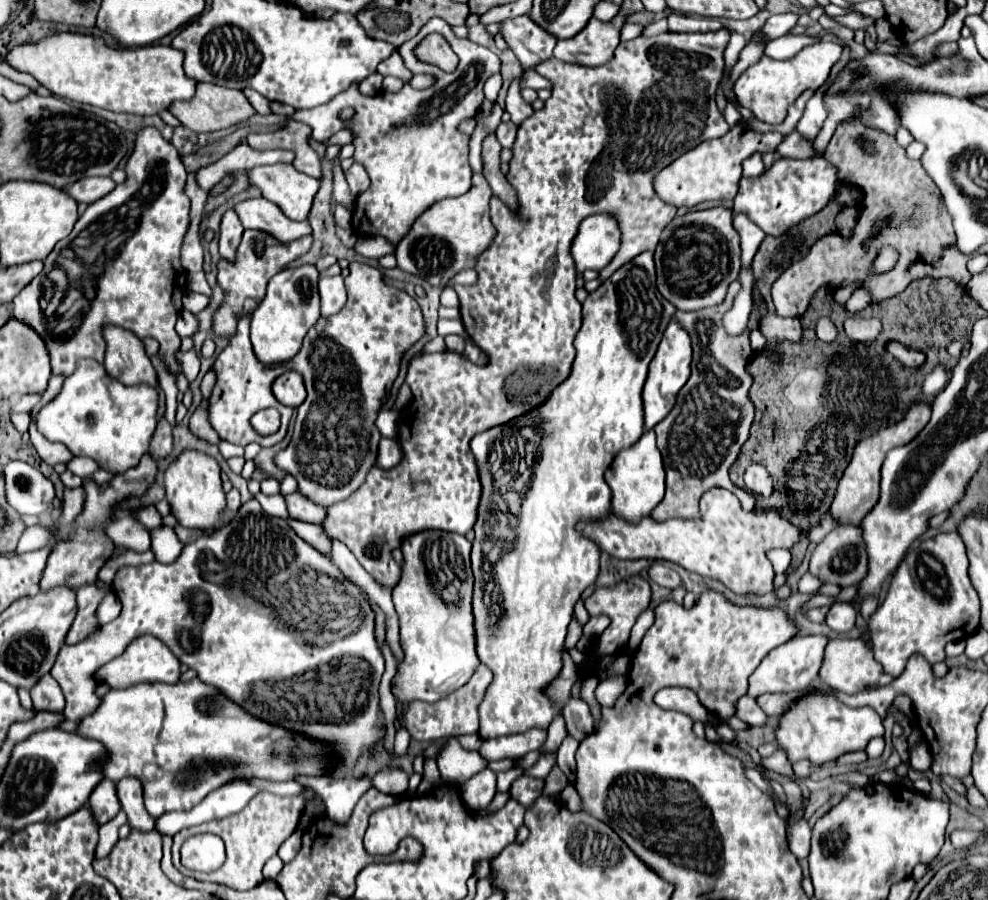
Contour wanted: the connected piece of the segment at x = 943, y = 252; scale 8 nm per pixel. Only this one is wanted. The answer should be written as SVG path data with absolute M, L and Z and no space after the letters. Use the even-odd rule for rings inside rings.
M861 121L843 123L835 129L825 159L837 165L841 183L859 187L863 191L865 197L861 217L849 241L843 241L837 233L821 237L803 261L793 263L781 275L773 289L773 299L783 317L801 317L807 311L815 291L827 283L845 287L857 279L865 279L865 287L871 289L875 303L899 295L911 281L927 275L949 277L963 285L963 267L969 255L957 251L951 215L943 203L943 197L935 189L935 183L927 177L921 163L909 159L893 135L881 129L871 129ZM859 135L875 143L877 155L863 153L863 149L855 143ZM883 245L893 245L899 251L899 265L885 275L871 275L871 263Z

